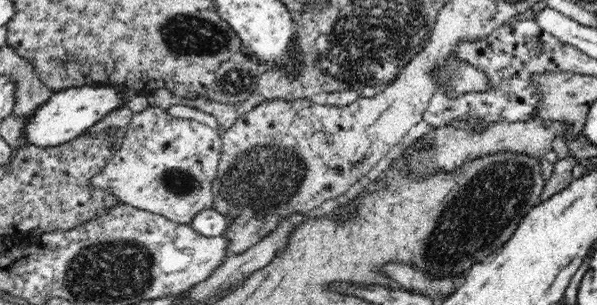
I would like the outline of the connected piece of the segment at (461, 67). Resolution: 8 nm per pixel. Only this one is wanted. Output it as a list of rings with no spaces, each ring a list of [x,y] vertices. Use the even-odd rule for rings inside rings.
[[[457,52],[448,55],[435,70],[435,82],[447,86],[451,98],[458,98],[466,92],[486,92],[490,90],[490,79],[486,71],[474,67],[468,61],[460,61]]]

